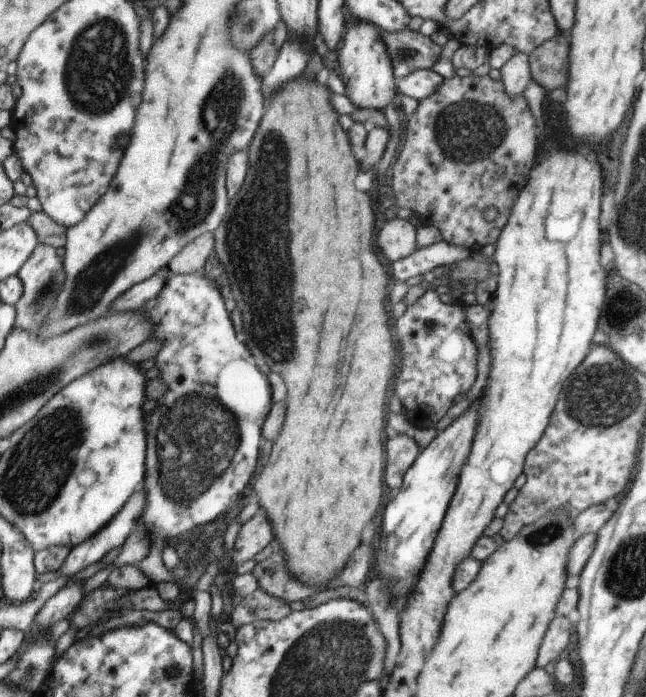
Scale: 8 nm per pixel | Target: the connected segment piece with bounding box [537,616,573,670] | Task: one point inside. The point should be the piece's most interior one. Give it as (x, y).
(560, 631)

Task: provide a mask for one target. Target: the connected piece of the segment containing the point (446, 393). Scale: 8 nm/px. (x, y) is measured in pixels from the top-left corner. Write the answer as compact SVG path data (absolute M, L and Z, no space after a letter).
M427 290L395 322L395 336L401 348L395 394L403 406L403 414L415 428L433 430L453 398L469 392L477 380L477 344L469 332L465 308L461 302L445 304L433 290Z

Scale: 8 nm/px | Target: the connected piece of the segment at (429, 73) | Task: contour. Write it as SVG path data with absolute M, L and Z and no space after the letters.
M415 70L409 76L401 78L397 84L399 84L399 90L403 96L409 96L409 98L421 102L425 98L431 98L431 94L435 94L443 82L445 82L445 78L441 78L433 70Z

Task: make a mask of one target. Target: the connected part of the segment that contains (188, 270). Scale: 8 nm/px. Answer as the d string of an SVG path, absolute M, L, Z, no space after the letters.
M213 232L203 234L201 238L197 238L193 244L189 244L171 264L169 270L175 276L189 276L189 274L197 274L205 270L205 264L209 260L209 256L215 250L215 240L217 236Z

